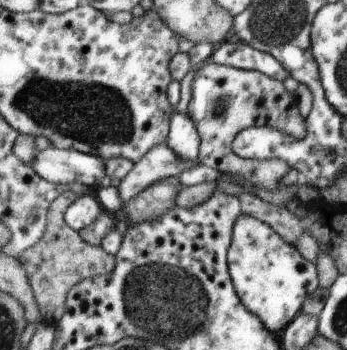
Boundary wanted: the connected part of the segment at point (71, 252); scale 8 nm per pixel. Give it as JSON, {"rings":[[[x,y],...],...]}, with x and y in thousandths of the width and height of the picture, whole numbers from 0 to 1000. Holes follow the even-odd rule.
{"rings":[[[213,543],[184,549],[144,583],[144,600],[135,606],[135,640],[118,686],[78,709],[52,731],[52,743],[75,771],[89,829],[112,874],[118,903],[135,923],[159,931],[167,914],[190,891],[187,840],[210,829],[216,817],[251,794],[268,789],[314,786],[329,763],[337,760],[337,731],[320,731],[305,711],[288,703],[268,703],[228,674],[228,660],[205,651],[187,626],[190,603],[202,583],[225,566],[225,551]],[[187,834],[187,840],[176,840]]]}

